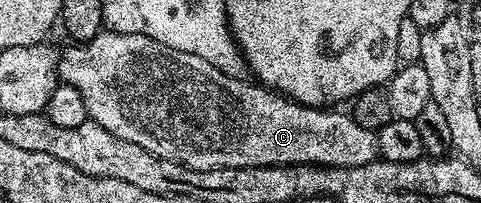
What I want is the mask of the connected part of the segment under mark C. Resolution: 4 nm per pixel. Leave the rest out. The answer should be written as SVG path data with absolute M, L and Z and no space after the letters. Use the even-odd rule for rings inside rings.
M104 30L86 46L70 47L58 57L57 76L85 98L90 119L155 156L175 160L198 172L217 168L264 168L278 164L352 168L365 166L379 156L378 135L365 130L365 126L357 126L346 111L309 108L258 82L242 84L238 75L223 75L222 70L205 62L205 58L185 50L173 50L148 36Z

